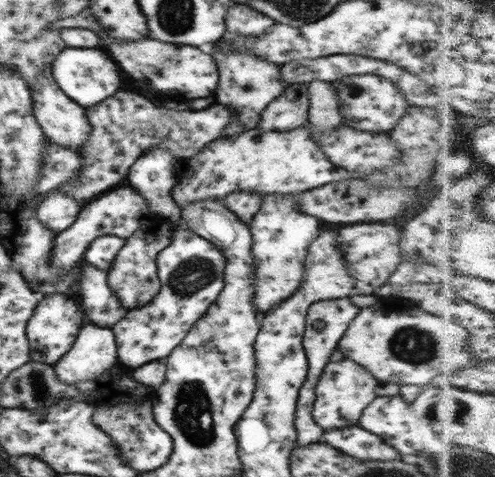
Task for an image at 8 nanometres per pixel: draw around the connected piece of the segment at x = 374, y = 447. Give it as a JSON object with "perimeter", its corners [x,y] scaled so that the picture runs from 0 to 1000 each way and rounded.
{"perimeter":[[[727,893],[663,901],[653,906],[653,914],[651,929],[659,927],[671,939],[727,964],[816,964],[816,958],[792,935],[776,929],[772,918]]]}

